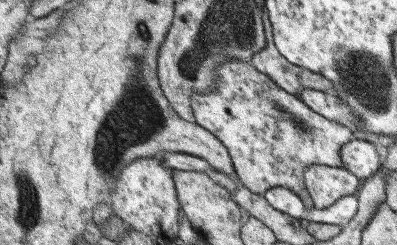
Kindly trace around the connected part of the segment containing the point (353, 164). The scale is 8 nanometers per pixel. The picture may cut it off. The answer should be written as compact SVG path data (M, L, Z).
M354 138L349 141L343 146L340 158L343 161L342 168L352 171L360 180L373 176L380 168L375 145L367 140Z

